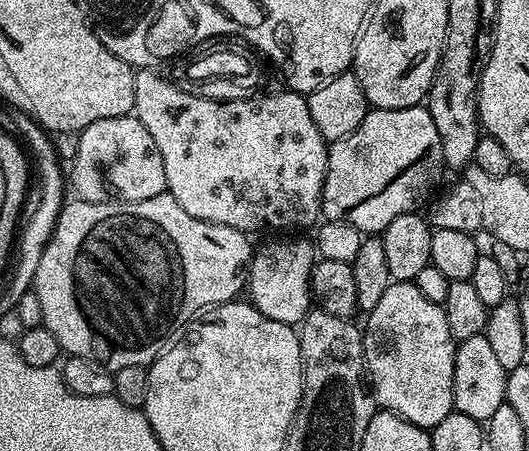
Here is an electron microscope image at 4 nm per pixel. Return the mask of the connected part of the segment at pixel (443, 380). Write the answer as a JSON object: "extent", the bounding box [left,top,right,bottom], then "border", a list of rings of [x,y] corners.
{"extent":[362,281,457,429],"border":[[[392,281],[385,289],[385,294],[377,300],[377,306],[366,312],[365,319],[367,327],[362,328],[363,358],[376,404],[382,410],[392,411],[394,415],[424,429],[445,421],[445,417],[449,417],[449,413],[455,410],[453,365],[457,343],[449,333],[449,321],[443,312],[443,305],[429,301],[429,297],[417,289],[414,281]]]}

